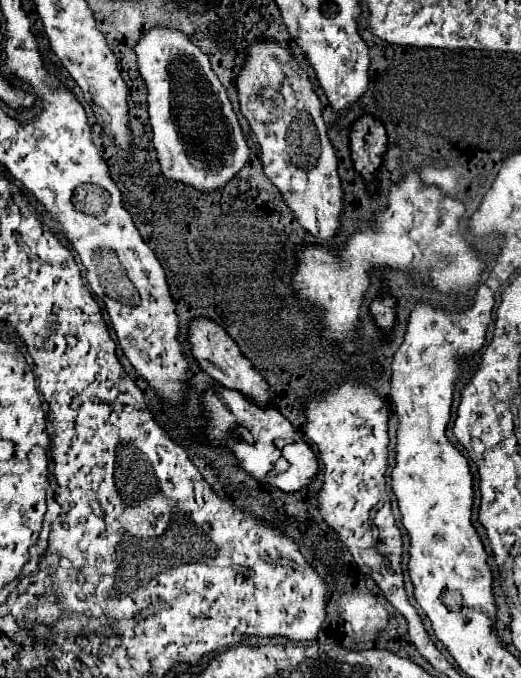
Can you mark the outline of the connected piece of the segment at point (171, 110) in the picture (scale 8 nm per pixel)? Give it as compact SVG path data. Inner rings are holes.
M154 25L140 35L134 51L138 57L140 77L148 89L148 113L154 131L152 143L156 147L164 177L192 185L194 189L206 193L222 189L250 159L250 147L246 145L230 99L226 97L226 89L210 69L208 55L202 53L200 47L196 47L182 31L160 25Z

